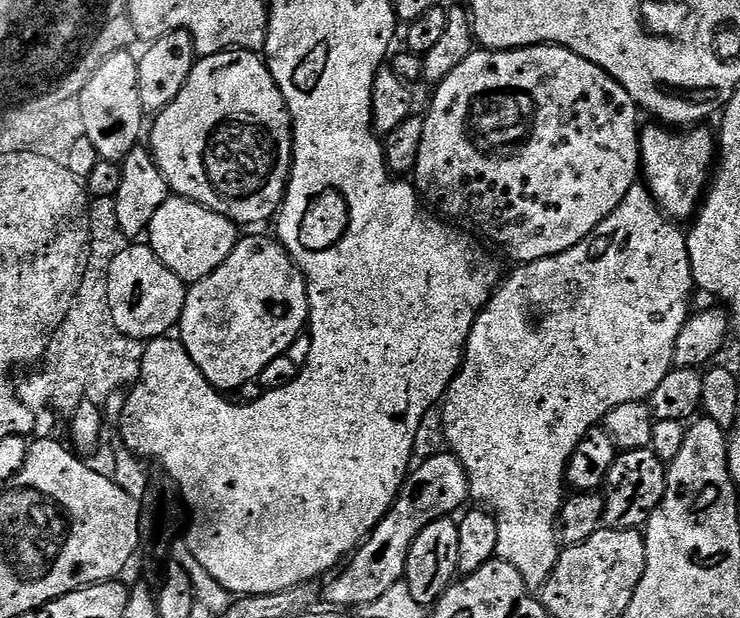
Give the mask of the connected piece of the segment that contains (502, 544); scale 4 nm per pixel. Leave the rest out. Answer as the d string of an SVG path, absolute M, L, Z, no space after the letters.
M636 183L622 198L618 207L600 223L599 226L578 246L566 250L557 256L542 258L533 264L522 264L515 269L512 277L505 279L488 299L487 306L480 311L474 326L470 330L468 344L464 348L464 360L460 370L448 387L446 399L442 404L444 425L448 448L453 456L457 456L468 475L470 496L485 509L491 511L498 522L498 546L496 556L510 562L522 574L529 589L543 589L545 582L552 579L552 572L560 561L562 541L558 535L560 507L566 499L566 477L568 463L582 438L591 428L597 427L614 406L622 406L622 402L647 401L648 397L658 390L662 378L671 372L674 365L674 342L678 342L678 334L682 334L682 326L690 315L690 301L694 296L694 281L690 254L688 253L688 238L685 229L672 217L664 215L659 204L643 183Z

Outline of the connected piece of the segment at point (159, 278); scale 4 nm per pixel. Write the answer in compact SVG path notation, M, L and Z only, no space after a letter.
M132 242L119 249L110 262L108 275L108 301L114 318L114 326L130 338L141 342L160 340L175 329L186 306L188 288L156 257L147 243Z

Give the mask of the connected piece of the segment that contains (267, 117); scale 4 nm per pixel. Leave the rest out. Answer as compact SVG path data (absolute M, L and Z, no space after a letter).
M233 50L231 52L219 52L213 56L201 56L197 59L196 64L190 70L190 78L186 78L186 86L182 86L182 94L178 94L178 98L174 98L174 102L170 102L170 106L166 106L161 112L155 113L153 122L150 124L150 132L152 128L152 141L150 141L150 147L152 150L152 156L158 162L158 166L162 170L162 174L166 178L169 189L177 196L184 196L188 200L193 200L196 204L206 206L210 210L214 210L218 214L223 216L229 216L231 220L237 226L245 226L244 224L264 224L273 219L276 213L280 211L280 204L284 200L284 195L288 192L288 180L292 177L292 115L288 109L288 103L282 98L282 90L278 90L278 82L274 82L274 78L270 74L267 63L257 53L249 52L247 50Z

